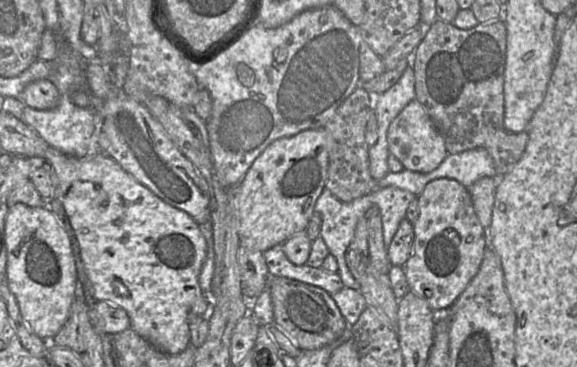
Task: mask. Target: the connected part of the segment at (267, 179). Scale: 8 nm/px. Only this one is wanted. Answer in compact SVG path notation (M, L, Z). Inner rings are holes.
M324 128L304 130L294 136L272 142L255 159L240 183L231 188L229 202L236 216L240 245L264 252L305 231L314 212L315 203L325 188L328 164L328 139Z

